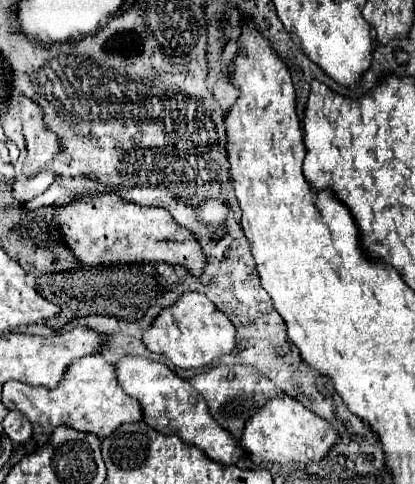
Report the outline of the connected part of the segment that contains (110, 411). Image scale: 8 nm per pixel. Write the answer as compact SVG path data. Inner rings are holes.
M86 355L74 359L72 365L66 369L62 381L54 389L32 387L20 381L6 381L2 403L10 411L20 411L28 417L34 429L34 441L38 445L44 445L58 425L68 425L78 431L90 431L104 439L122 423L142 419L138 401L122 391L114 375L114 365L106 363L102 355Z

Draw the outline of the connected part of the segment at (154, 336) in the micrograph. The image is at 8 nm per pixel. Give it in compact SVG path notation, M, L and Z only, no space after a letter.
M186 291L174 305L164 307L144 331L144 345L152 353L160 353L170 359L172 365L180 369L198 369L210 365L224 353L230 353L234 347L234 325L226 319L214 303L196 291Z

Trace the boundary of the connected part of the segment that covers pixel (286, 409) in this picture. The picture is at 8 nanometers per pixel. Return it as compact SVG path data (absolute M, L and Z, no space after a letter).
M276 395L268 403L256 409L254 417L246 421L240 447L250 455L250 459L260 463L292 463L292 461L320 461L328 449L338 441L332 425L318 417L316 413L302 407L302 403L290 395Z

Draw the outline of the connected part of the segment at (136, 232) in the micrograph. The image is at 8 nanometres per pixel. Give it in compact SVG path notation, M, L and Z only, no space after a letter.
M96 193L96 195L86 195L86 197L74 197L72 201L64 205L56 205L54 217L52 217L56 231L60 233L60 243L84 265L110 265L110 263L168 263L168 265L184 265L188 267L194 275L200 275L206 259L204 253L200 251L198 241L194 235L182 227L178 227L168 215L168 211L160 207L142 207L134 205L130 201L124 201L122 197L114 193Z

